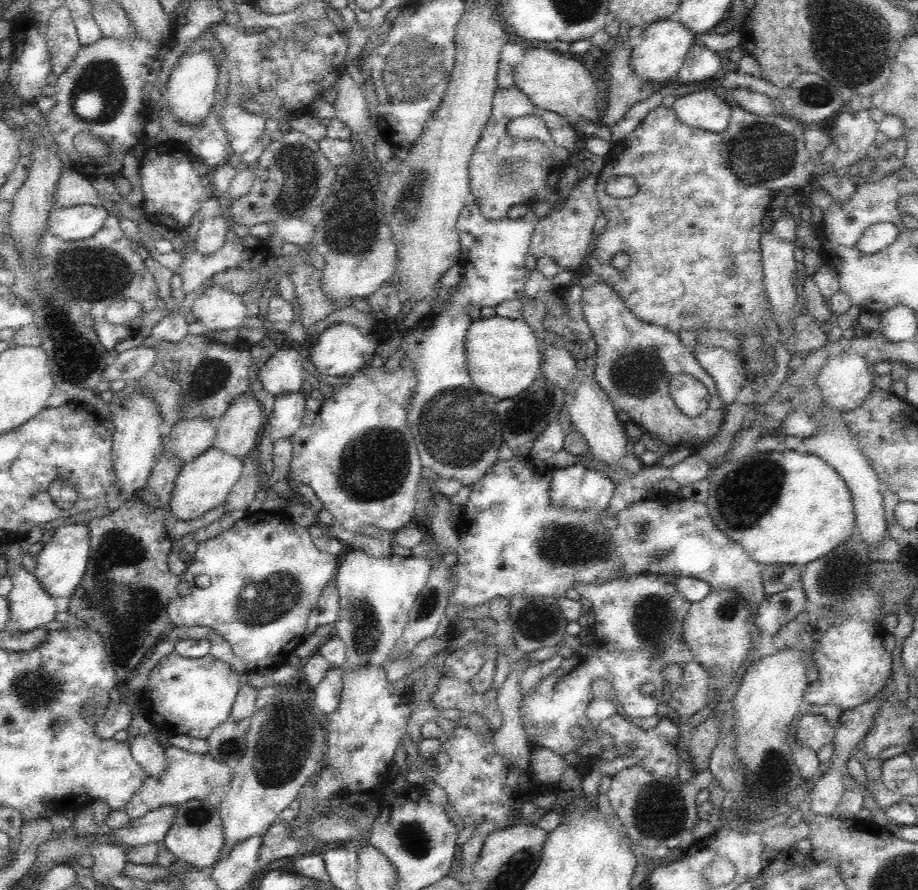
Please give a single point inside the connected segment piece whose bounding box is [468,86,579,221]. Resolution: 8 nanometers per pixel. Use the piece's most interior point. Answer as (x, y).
(503, 172)

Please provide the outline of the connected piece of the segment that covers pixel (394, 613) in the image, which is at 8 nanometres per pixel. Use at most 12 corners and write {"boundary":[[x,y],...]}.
{"boundary":[[354,548],[335,574],[344,671],[388,666],[430,559]]}

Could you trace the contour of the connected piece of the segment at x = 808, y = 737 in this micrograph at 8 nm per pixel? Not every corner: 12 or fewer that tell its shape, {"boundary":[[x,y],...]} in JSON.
{"boundary":[[821,713],[798,721],[796,740],[818,752],[835,728]]}

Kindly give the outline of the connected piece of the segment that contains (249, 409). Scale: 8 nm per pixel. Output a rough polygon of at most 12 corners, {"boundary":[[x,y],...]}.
{"boundary":[[249,393],[213,420],[213,447],[243,460],[260,441],[262,403]]}

